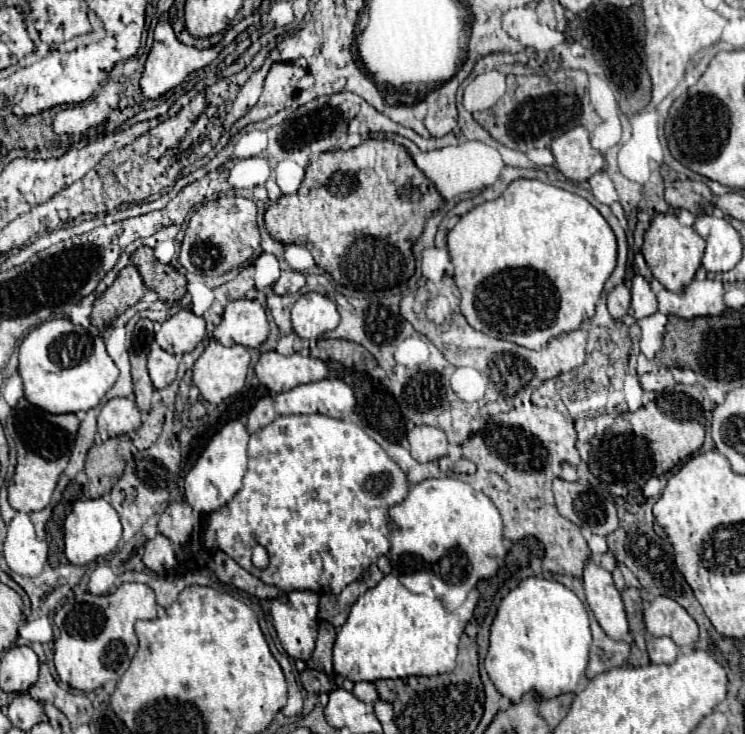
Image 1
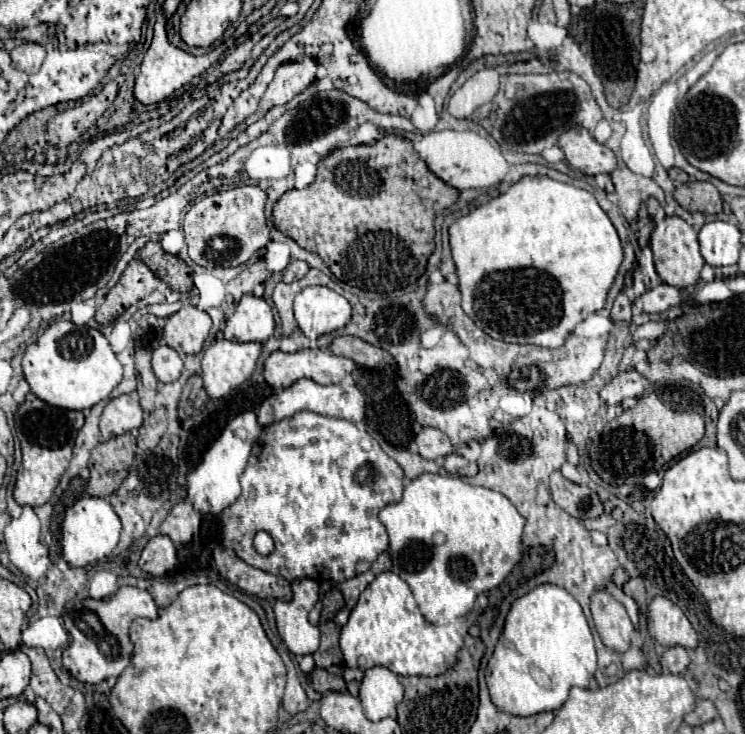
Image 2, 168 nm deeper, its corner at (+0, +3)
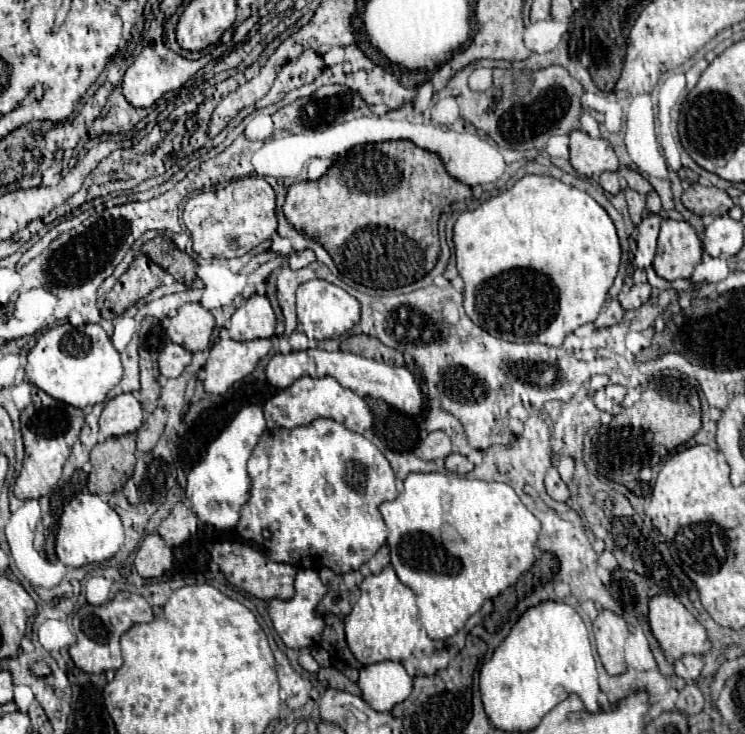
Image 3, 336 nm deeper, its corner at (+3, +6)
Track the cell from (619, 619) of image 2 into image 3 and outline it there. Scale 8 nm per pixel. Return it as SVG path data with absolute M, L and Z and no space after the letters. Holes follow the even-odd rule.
M599 612L599 616L593 622L595 632L595 644L599 658L607 670L607 674L617 676L627 670L625 658L623 658L623 646L629 636L627 622L621 616L615 616L613 612Z

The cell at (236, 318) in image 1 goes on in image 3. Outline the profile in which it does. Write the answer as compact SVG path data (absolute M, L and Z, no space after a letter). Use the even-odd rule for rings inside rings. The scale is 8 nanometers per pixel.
M253 294L247 302L243 302L229 320L227 332L233 340L257 340L271 338L275 334L275 312L267 300L267 296Z

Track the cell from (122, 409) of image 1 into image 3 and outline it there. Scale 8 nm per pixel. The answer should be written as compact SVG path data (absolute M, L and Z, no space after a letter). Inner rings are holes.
M119 394L107 402L99 418L103 438L137 432L143 422L143 408L133 394Z

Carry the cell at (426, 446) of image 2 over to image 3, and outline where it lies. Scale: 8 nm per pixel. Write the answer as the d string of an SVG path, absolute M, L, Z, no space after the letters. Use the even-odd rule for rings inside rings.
M429 432L419 444L419 450L423 460L447 458L451 454L451 440L445 432Z

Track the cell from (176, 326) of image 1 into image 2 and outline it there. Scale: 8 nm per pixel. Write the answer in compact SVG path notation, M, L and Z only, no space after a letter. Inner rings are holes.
M184 305L180 311L168 317L163 328L162 340L165 345L182 351L184 355L200 353L208 333L212 327L212 319L208 313L198 311L192 305Z

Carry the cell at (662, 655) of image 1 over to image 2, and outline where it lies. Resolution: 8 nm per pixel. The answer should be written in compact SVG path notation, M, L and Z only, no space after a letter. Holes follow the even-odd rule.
M680 645L666 647L662 657L660 657L662 669L666 669L670 673L684 673L688 669L688 663L690 663L690 657L688 657L686 649Z

